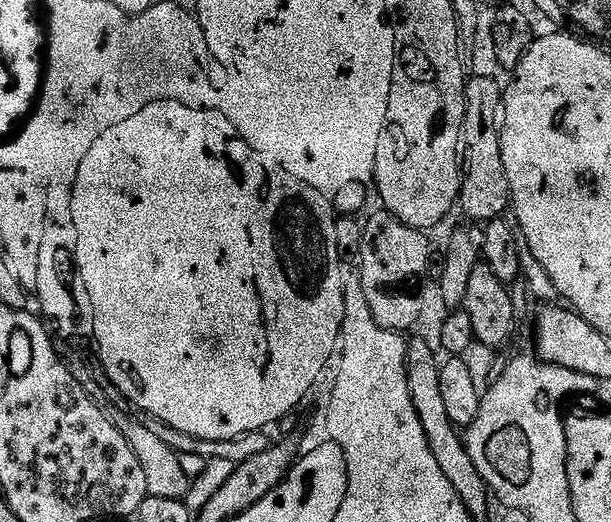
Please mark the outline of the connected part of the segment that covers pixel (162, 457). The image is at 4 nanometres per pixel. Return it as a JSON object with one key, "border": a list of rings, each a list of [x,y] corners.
{"border":[[[72,357],[68,360],[67,364],[75,381],[83,387],[83,391],[87,391],[88,397],[91,398],[100,409],[105,410],[105,414],[109,420],[111,420],[111,423],[115,424],[116,429],[123,435],[125,440],[127,440],[127,443],[130,444],[132,451],[135,452],[135,457],[139,460],[139,467],[142,468],[143,475],[146,476],[149,496],[163,499],[175,498],[177,500],[182,500],[186,497],[191,479],[186,475],[186,472],[183,471],[180,454],[176,453],[167,443],[146,429],[142,420],[138,418],[135,420],[129,417],[130,414],[126,410],[113,407],[109,394],[107,395],[95,377],[97,375],[94,373],[92,366],[83,363],[81,357]]]}

